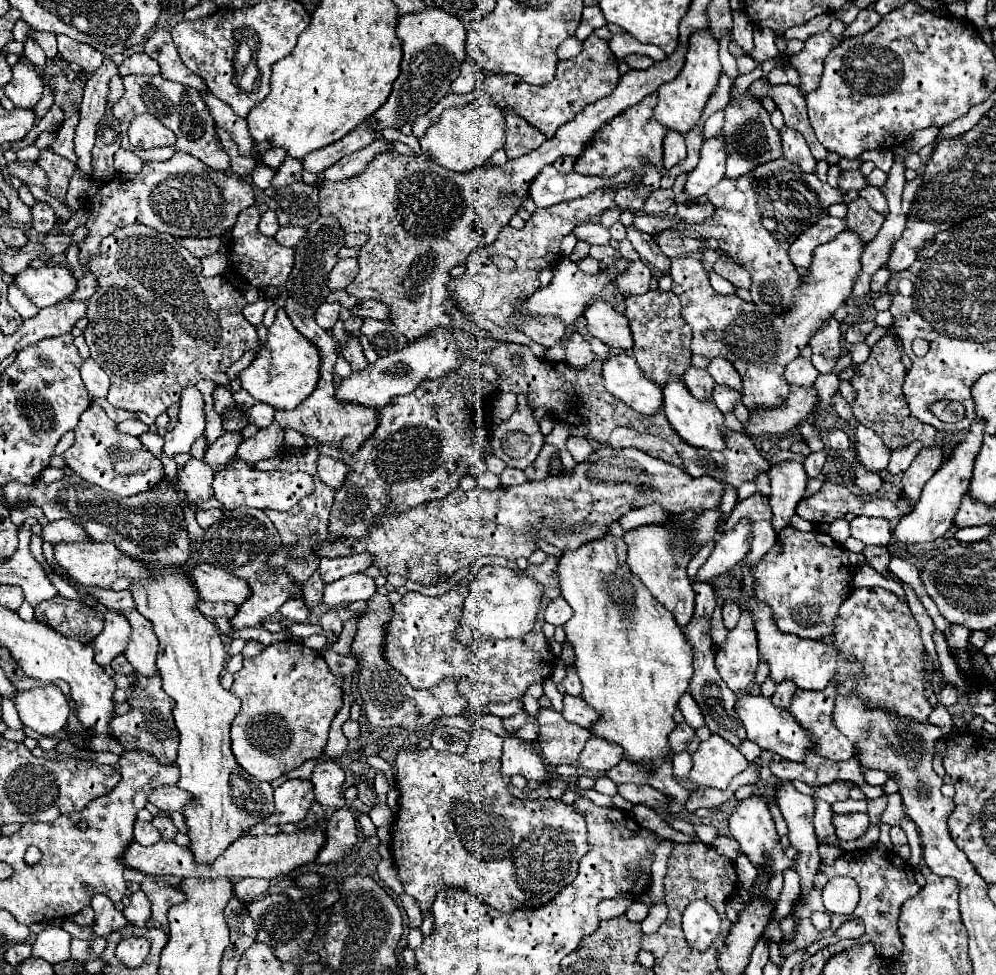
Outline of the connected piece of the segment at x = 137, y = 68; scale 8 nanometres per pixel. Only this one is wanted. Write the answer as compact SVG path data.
M132 54L128 60L125 60L119 67L119 75L124 77L126 75L135 74L158 74L160 66L156 60L152 60L146 54Z

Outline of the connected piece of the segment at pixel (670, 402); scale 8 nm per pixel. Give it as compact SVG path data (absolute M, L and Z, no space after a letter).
M672 376L666 386L662 388L664 394L664 404L662 404L662 412L666 414L668 422L672 424L672 428L692 446L700 446L700 448L708 448L708 450L724 450L724 442L722 442L722 430L724 426L724 418L722 412L714 406L712 400L698 400L696 396L692 396L692 392L688 390L688 386L684 384L682 378Z

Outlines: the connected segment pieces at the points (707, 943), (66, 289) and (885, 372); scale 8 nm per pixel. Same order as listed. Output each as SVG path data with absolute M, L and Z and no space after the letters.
M694 900L684 910L682 926L690 948L696 952L706 952L718 938L720 916L708 902Z
M44 266L44 268L26 268L22 274L14 276L14 282L24 290L24 294L38 306L54 306L56 302L68 300L78 286L72 270L66 266Z
M886 334L882 340L878 340L872 346L870 358L858 366L858 372L852 378L852 386L858 394L856 402L852 404L852 412L854 412L854 418L860 424L872 428L890 450L894 450L902 444L908 444L912 440L922 440L924 446L930 446L930 444L934 444L938 430L934 426L922 424L918 418L914 418L910 414L906 400L904 400L904 394L902 394L906 370L900 362L900 356L902 356L902 352L896 344L894 334Z

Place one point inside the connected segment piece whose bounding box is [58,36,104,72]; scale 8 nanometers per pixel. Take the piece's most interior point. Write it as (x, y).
(90, 60)

